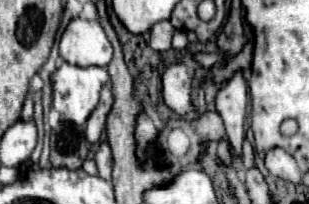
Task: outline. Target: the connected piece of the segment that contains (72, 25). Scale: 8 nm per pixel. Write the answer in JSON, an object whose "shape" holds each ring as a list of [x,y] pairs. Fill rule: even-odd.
{"shape":[[[73,18],[61,34],[59,54],[77,66],[107,66],[113,58],[113,46],[97,20]]]}

